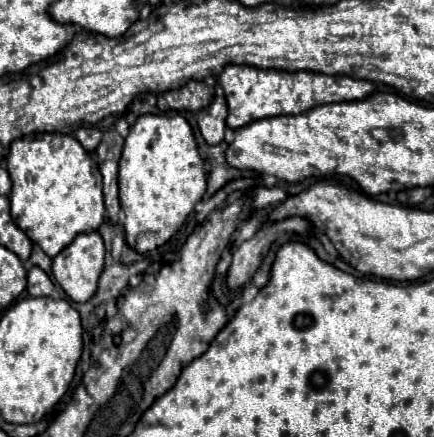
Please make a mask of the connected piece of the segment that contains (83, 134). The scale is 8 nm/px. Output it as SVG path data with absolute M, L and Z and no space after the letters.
M81 127L75 131L75 137L83 145L83 149L89 153L93 153L95 147L99 147L99 143L101 143L101 131L95 127Z

